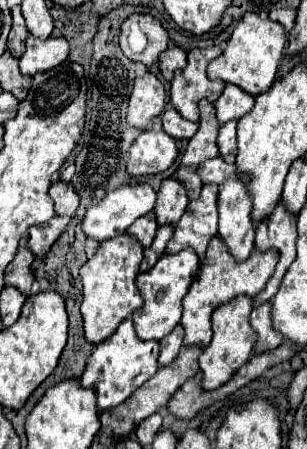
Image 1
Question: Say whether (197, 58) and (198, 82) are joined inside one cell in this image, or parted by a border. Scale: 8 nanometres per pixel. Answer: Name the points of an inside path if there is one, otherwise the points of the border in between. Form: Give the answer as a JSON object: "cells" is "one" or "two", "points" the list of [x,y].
{"cells":"one","points":[[193,73]]}

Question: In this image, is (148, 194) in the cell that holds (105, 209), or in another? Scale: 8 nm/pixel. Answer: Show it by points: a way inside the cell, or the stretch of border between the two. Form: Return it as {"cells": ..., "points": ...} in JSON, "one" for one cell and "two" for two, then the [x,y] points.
{"cells":"one","points":[[120,206],[128,202]]}

